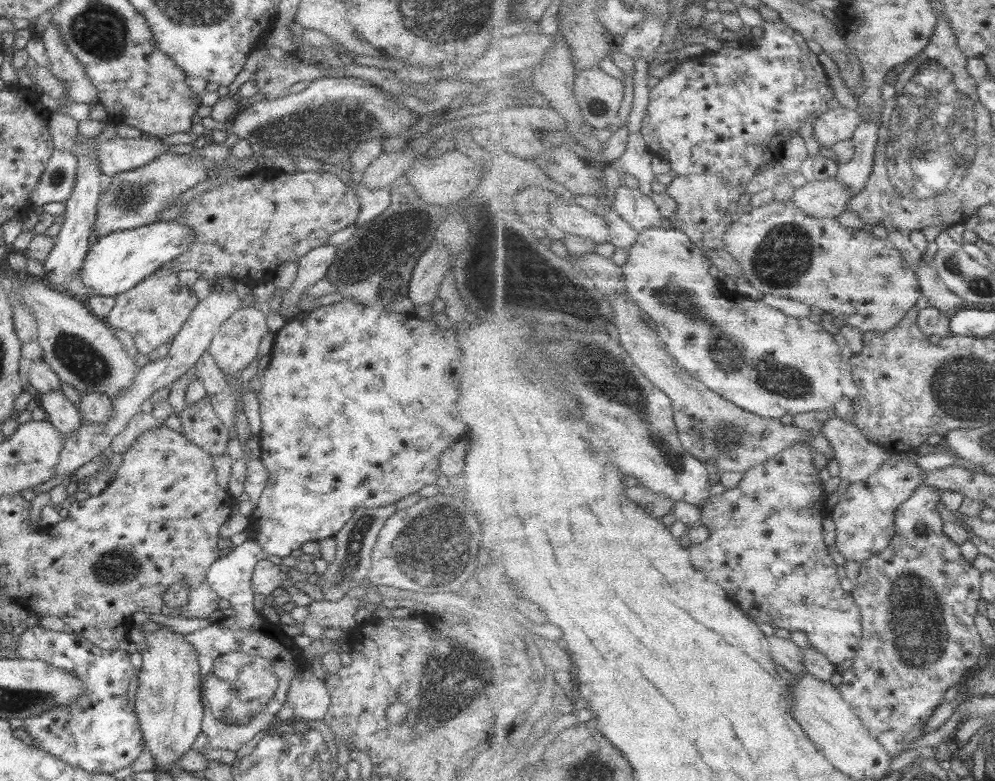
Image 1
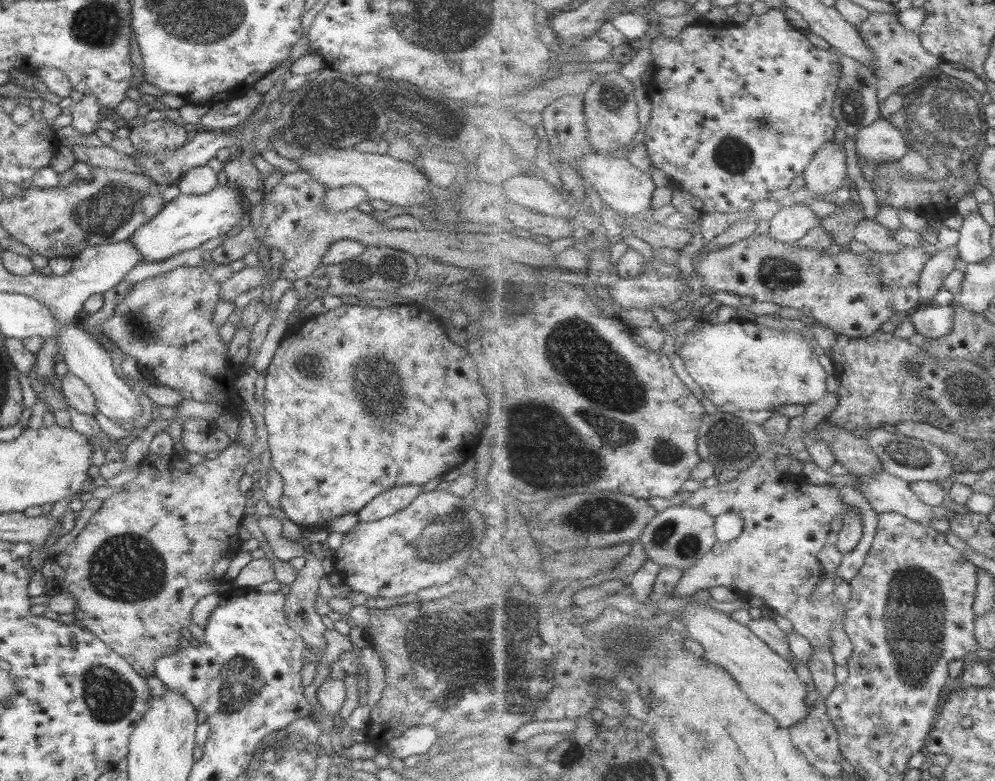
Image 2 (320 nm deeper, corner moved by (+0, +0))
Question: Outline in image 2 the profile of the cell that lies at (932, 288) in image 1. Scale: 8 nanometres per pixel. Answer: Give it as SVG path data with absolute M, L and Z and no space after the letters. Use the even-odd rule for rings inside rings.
M860 220L854 230L854 239L869 245L871 250L885 253L898 253L904 246L896 240L894 230L879 225L875 220Z

